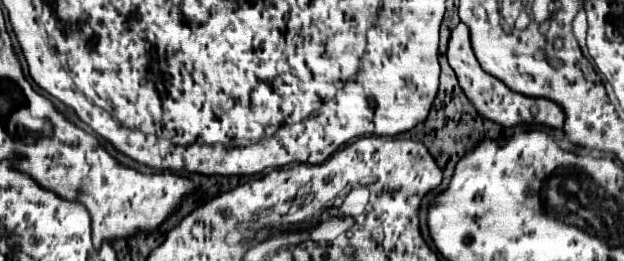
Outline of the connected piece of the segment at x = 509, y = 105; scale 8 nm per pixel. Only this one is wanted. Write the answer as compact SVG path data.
M460 23L452 31L450 41L448 41L446 57L448 57L448 63L450 63L450 67L454 69L454 73L458 77L458 83L460 83L464 95L472 101L474 109L478 111L478 115L482 115L482 119L498 123L504 129L510 129L510 127L516 127L516 125L534 125L534 123L536 125L540 123L540 125L546 125L546 127L552 127L552 129L562 129L564 113L556 103L546 101L546 99L532 99L532 97L526 97L526 95L518 95L518 93L510 91L502 81L488 75L478 65L478 59L472 53L468 27L464 23Z

